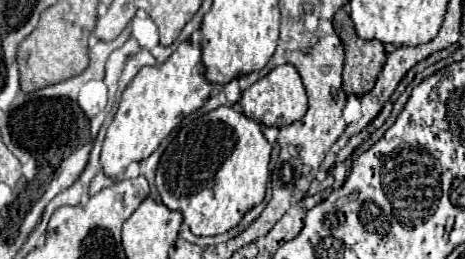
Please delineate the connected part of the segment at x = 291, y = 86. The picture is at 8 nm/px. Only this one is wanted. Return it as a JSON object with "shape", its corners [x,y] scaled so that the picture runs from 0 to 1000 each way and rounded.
{"shape":[[[624,243],[589,259],[576,290],[568,290],[563,305],[555,305],[542,336],[533,336],[520,359],[516,413],[520,413],[520,429],[525,429],[529,452],[551,459],[568,490],[602,483],[602,467],[606,467],[606,483],[624,483],[632,467],[649,459],[654,436],[658,436],[658,421],[662,421],[662,382],[658,382],[658,344],[649,328],[645,282]]]}

